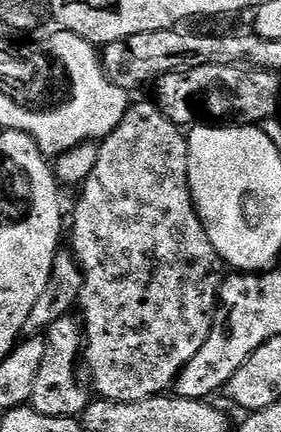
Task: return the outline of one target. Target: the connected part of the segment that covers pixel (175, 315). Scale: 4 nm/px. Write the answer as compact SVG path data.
M133 102L122 117L122 121L99 144L98 161L90 177L79 188L80 196L76 199L76 208L70 215L70 231L72 227L72 244L70 250L84 272L84 284L80 290L78 311L82 316L84 329L83 366L88 366L88 375L92 378L90 387L101 399L109 399L115 403L133 403L143 399L152 399L155 395L163 395L175 384L177 377L198 357L198 349L206 345L206 337L210 337L212 322L220 297L220 287L226 278L226 264L220 254L210 245L210 237L206 237L206 229L200 220L200 214L192 204L192 194L188 184L188 140L185 132L177 127L161 113L155 102Z

